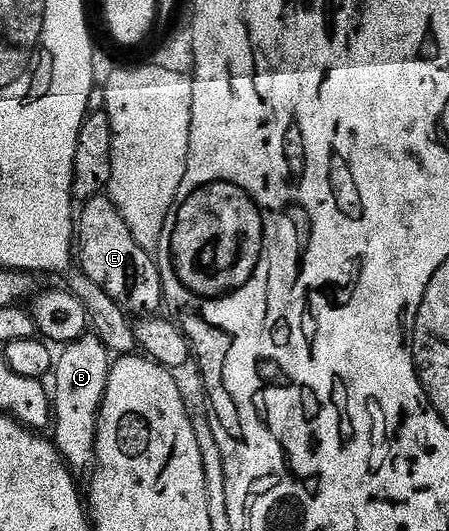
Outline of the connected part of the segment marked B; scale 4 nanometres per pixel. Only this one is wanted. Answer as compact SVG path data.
M86 333L68 344L58 356L55 365L55 444L70 469L88 470L94 464L97 451L97 417L107 391L112 358L109 349L95 333Z

